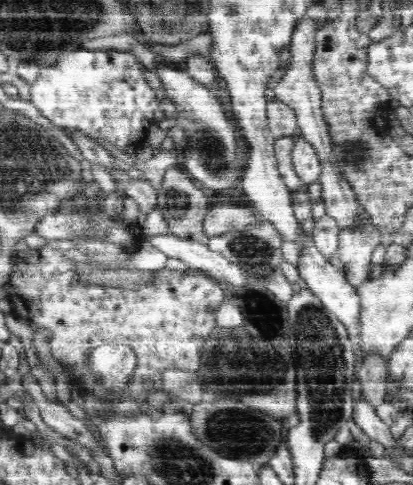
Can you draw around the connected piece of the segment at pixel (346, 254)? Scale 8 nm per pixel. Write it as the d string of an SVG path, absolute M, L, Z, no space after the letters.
M361 214L360 217L362 218L362 225L340 229L338 234L339 246L337 249L337 257L342 262L341 268L343 273L349 283L356 288L365 281L371 280L369 279L371 254L379 246L381 240L381 232L371 223L369 215Z

